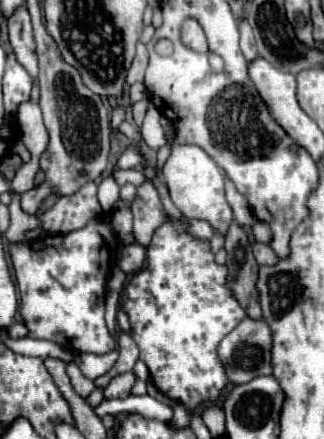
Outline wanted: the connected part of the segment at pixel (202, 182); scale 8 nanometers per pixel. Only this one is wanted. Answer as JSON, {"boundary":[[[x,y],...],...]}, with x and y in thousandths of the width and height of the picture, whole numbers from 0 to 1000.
{"boundary":[[[531,330],[525,358],[500,380],[500,399],[537,467],[580,499],[630,499],[667,531],[698,535],[716,508],[716,476],[691,449],[691,403],[673,376],[611,330]]]}

